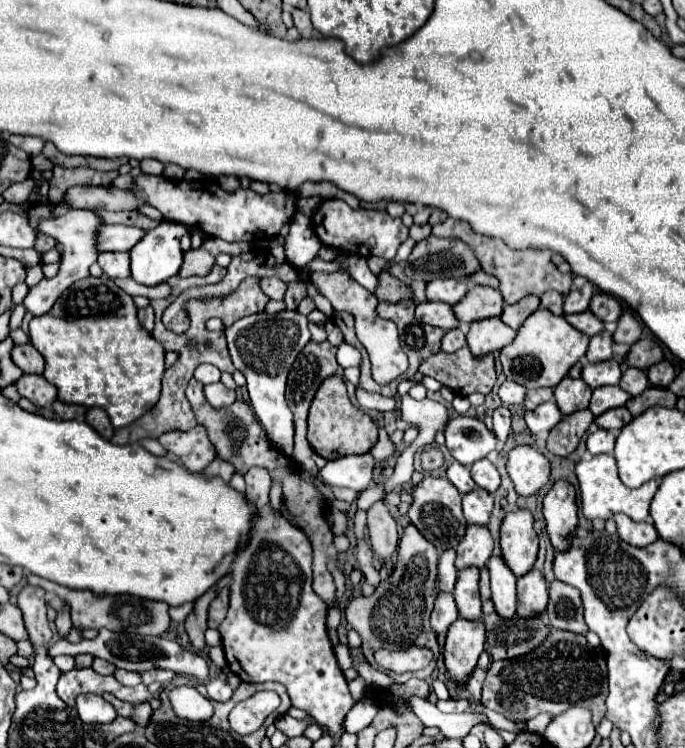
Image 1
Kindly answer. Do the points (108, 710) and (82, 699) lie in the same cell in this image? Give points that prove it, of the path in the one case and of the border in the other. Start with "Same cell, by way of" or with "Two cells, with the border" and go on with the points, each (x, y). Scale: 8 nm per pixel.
Same cell, by way of (81, 703)

